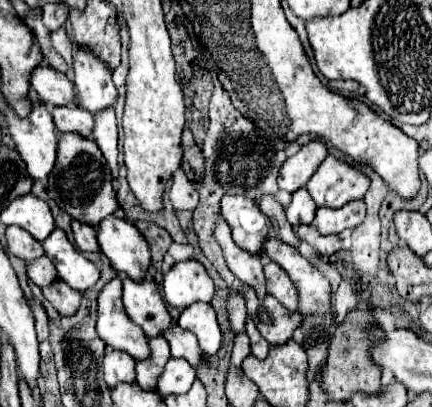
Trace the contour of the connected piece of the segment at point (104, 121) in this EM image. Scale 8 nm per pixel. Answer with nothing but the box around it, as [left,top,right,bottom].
[91,108,119,190]

